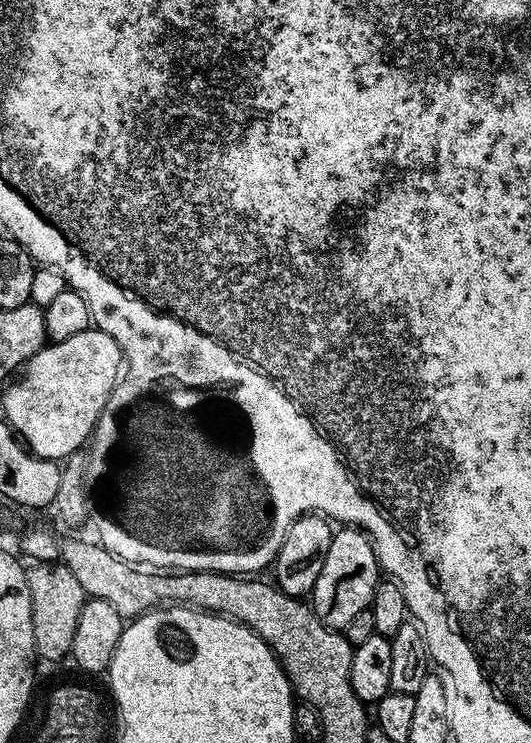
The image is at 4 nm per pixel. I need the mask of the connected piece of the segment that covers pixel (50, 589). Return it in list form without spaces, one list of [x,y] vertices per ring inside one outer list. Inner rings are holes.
[[[33,563],[27,569],[28,589],[30,590],[30,614],[34,626],[34,646],[37,657],[43,660],[60,660],[69,655],[74,642],[74,630],[78,627],[78,616],[82,614],[86,594],[82,582],[70,574],[67,564]]]

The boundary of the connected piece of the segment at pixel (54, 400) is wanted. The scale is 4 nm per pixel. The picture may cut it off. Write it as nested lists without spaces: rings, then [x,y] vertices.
[[[89,327],[87,332],[74,334],[74,338],[49,343],[23,365],[19,373],[20,380],[13,379],[4,392],[3,419],[32,455],[63,461],[89,443],[92,431],[96,428],[96,420],[102,414],[121,372],[122,353],[118,342],[114,342],[110,334],[100,331],[99,328]]]

